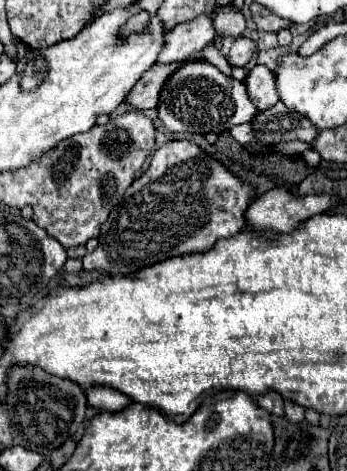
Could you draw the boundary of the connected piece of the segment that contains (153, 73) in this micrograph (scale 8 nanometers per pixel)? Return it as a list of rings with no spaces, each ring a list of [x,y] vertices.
[[[185,62],[167,64],[167,66],[155,64],[153,68],[149,68],[149,70],[141,76],[141,80],[133,86],[133,90],[127,94],[125,104],[129,104],[129,106],[135,108],[135,110],[149,110],[149,108],[155,108],[163,84],[165,84],[167,78],[171,76],[171,72],[175,72],[181,64],[185,64]]]

